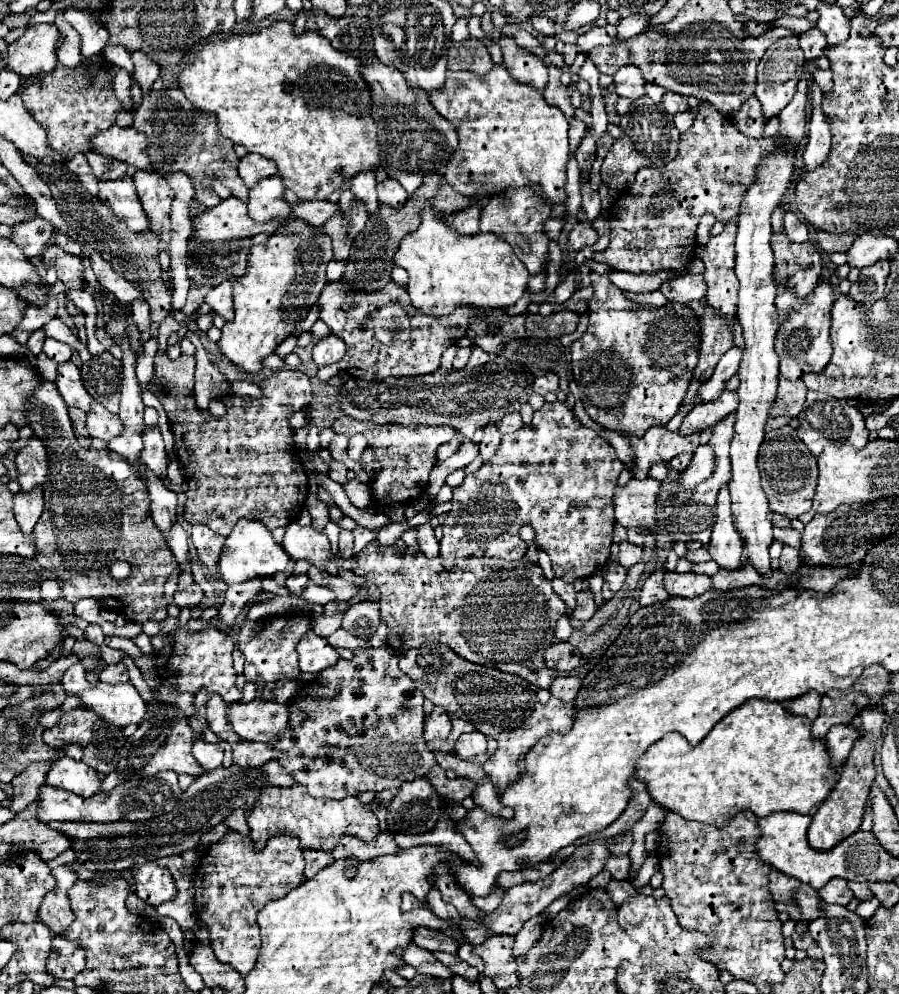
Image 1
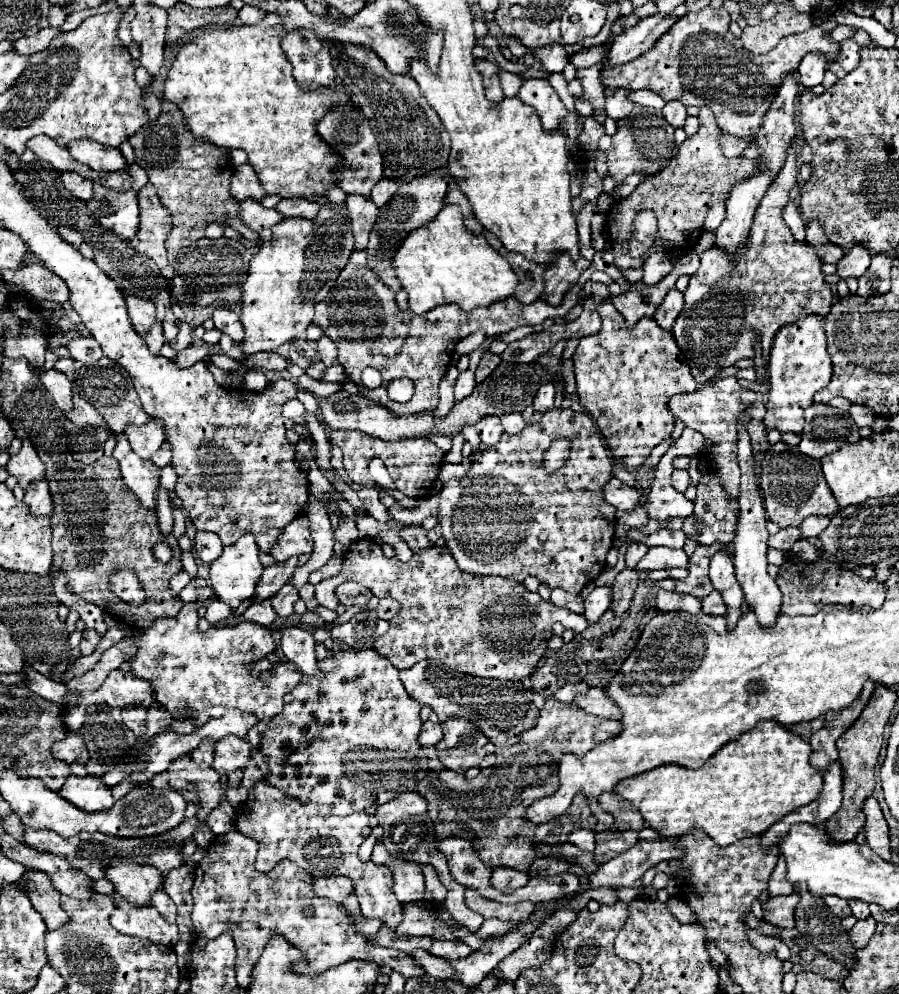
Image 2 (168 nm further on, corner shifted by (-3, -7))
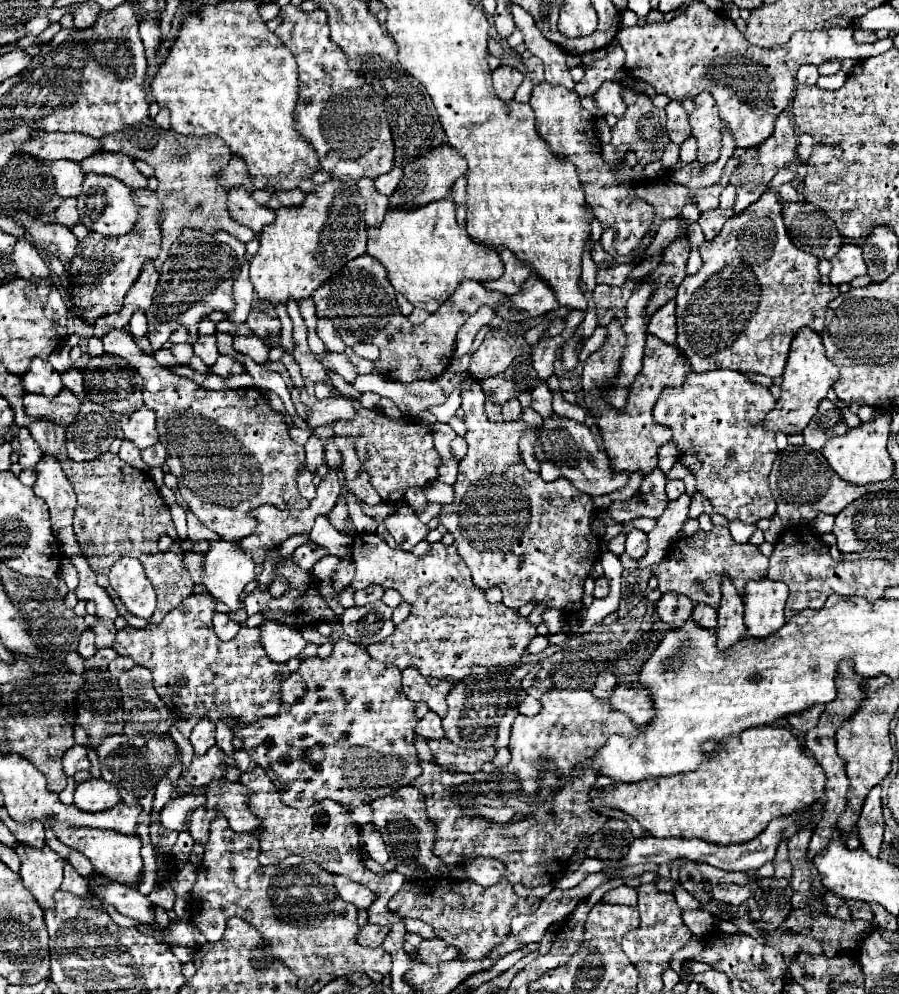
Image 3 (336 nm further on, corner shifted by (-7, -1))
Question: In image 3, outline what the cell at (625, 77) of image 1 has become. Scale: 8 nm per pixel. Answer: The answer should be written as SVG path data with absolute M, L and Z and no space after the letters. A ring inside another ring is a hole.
M604 82L596 92L594 92L594 100L598 106L598 116L604 118L606 114L614 114L614 116L622 116L626 106L624 100L620 96L620 86L616 82Z

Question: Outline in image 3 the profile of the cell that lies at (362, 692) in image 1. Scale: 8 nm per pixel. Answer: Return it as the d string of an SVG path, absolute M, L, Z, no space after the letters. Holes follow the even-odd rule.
M336 640L328 658L302 660L300 668L284 680L284 702L278 716L260 718L252 724L236 722L234 734L242 738L246 754L274 782L282 802L292 808L310 808L330 798L348 810L360 804L372 804L376 798L388 796L408 786L420 776L418 756L414 748L414 702L402 694L402 674L388 662L378 662L368 652L348 640Z

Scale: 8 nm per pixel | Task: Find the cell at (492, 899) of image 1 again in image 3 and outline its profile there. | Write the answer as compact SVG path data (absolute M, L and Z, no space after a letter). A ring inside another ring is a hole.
M410 878L404 882L404 886L398 890L398 894L392 896L392 900L388 902L388 910L392 910L394 914L400 914L402 918L416 918L422 920L426 924L430 924L434 928L436 938L448 942L450 946L454 946L458 950L458 958L460 960L484 960L488 954L492 954L492 950L508 936L510 930L510 922L514 916L518 914L532 914L536 912L540 904L540 898L520 898L514 894L512 884L502 878L498 884L494 886L478 886L470 880L464 882L454 882L450 878Z

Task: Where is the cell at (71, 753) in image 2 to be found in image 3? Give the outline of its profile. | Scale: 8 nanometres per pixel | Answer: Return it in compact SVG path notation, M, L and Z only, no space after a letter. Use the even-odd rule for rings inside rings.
M72 746L64 756L62 756L62 764L64 764L64 774L70 778L74 776L78 770L90 770L90 760L88 760L88 752L84 746Z

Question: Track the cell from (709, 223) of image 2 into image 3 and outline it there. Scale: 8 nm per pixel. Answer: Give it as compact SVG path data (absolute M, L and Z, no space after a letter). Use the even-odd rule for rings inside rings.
M728 184L722 190L722 196L720 196L720 208L732 208L734 206L734 198L736 198L736 188L732 184Z

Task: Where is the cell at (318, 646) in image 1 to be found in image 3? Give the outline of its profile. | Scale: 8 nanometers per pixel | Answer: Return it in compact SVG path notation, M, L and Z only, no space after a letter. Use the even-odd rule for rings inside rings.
M266 620L260 626L260 646L264 646L272 662L286 662L290 658L298 658L306 640L298 630L276 620Z

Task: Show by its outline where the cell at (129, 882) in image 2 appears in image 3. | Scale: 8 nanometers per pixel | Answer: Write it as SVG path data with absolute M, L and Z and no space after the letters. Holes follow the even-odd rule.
M54 826L56 838L84 854L92 866L94 872L116 880L120 884L132 884L138 886L138 878L142 872L142 856L140 856L140 838L138 836L126 836L116 830L94 830L94 828L74 828L74 826Z

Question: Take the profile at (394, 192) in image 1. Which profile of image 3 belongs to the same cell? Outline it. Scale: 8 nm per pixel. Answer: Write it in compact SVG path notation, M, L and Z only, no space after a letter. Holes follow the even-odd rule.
M394 166L388 174L376 178L376 190L378 190L380 194L390 196L390 194L396 190L400 178L402 178L402 166Z

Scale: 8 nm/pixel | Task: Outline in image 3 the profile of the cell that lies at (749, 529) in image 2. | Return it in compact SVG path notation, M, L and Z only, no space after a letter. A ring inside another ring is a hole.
M762 578L746 584L744 596L744 624L750 638L764 638L776 634L786 622L784 604L788 600L788 586L784 582L772 582Z

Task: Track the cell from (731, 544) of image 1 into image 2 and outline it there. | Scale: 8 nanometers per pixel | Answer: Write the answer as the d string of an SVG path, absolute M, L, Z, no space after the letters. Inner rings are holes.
M720 550L716 552L716 556L712 556L710 560L710 580L714 584L714 588L724 596L724 602L728 606L726 616L728 616L728 628L732 630L742 614L742 600L744 600L744 592L736 580L736 570L732 564L732 554L728 550Z

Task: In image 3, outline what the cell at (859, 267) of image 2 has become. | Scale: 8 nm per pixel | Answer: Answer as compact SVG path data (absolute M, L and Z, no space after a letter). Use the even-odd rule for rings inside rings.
M844 244L840 252L830 258L830 264L832 264L832 270L828 278L830 278L830 284L836 284L836 286L866 274L866 266L862 260L862 248L854 244Z

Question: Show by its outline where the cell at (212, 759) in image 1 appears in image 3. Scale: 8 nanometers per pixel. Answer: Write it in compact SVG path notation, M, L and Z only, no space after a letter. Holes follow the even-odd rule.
M202 718L202 720L194 726L194 730L192 730L192 734L190 734L190 742L192 742L192 746L194 746L196 756L206 754L208 748L214 746L214 732L216 732L216 726L214 726L214 722L210 722L208 718Z

